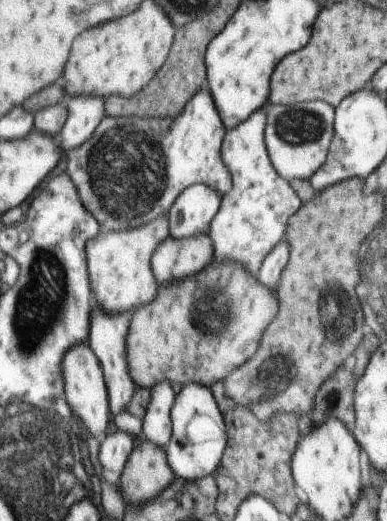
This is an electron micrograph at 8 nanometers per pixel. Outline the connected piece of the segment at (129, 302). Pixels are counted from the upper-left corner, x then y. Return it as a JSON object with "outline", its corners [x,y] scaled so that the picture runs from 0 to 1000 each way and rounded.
{"outline":[[[429,413],[351,440],[307,445],[274,443],[253,459],[225,466],[227,511],[243,583],[264,583],[279,599],[351,595],[357,587],[382,585],[403,570],[408,549],[390,514],[390,495],[401,480],[439,451],[432,441]]]}

